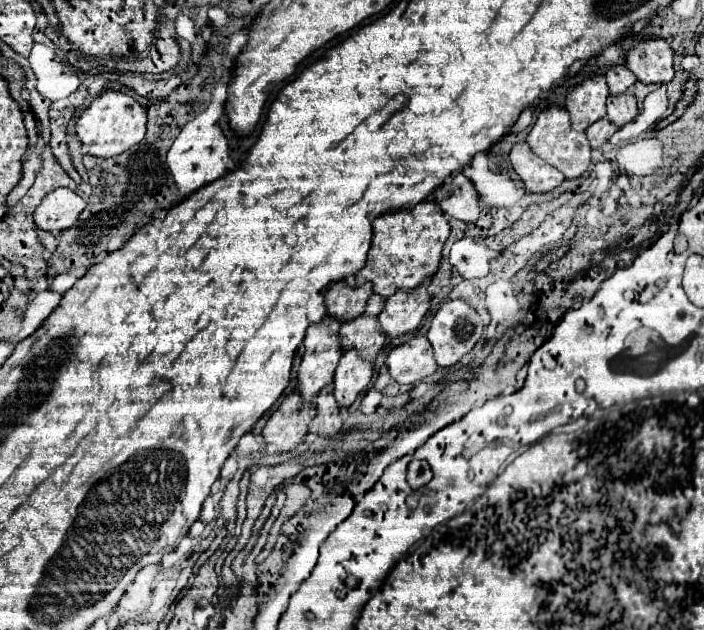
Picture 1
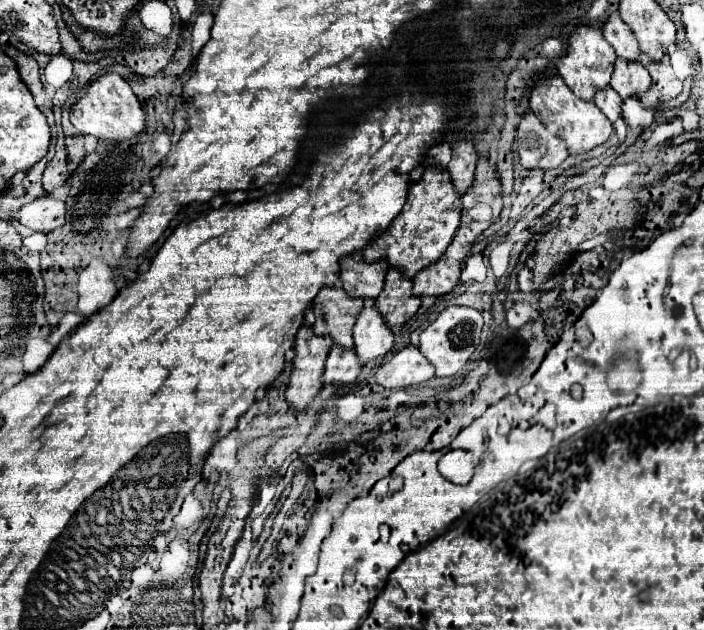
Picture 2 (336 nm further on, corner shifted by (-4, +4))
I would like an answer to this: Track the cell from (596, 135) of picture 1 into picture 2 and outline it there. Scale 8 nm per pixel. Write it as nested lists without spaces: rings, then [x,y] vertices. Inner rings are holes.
[[[607,87],[605,91],[599,91],[595,95],[595,105],[603,111],[603,115],[615,123],[619,117],[621,117],[621,105],[623,105],[623,99],[619,99],[619,95],[615,95],[615,91],[611,87]]]

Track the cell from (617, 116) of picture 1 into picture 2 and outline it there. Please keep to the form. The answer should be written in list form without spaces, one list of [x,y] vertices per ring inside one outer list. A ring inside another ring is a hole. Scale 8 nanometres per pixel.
[[[617,59],[615,71],[611,77],[611,87],[621,95],[621,99],[639,97],[647,93],[647,89],[651,87],[651,77],[639,61]]]

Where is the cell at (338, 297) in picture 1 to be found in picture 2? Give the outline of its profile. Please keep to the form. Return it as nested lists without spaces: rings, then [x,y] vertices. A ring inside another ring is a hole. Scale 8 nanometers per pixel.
[[[345,255],[339,265],[339,279],[351,297],[375,299],[381,293],[383,279],[389,269],[387,261],[381,259],[375,263],[365,263],[361,255]]]

